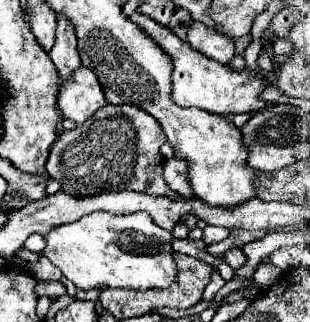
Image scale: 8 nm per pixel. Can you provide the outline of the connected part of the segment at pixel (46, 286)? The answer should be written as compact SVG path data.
M37 281L37 283L39 283L39 287L35 287L37 297L60 297L66 293L66 287L61 281Z

